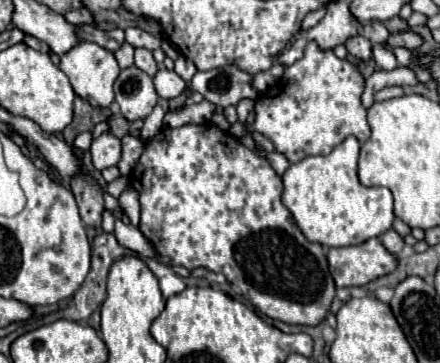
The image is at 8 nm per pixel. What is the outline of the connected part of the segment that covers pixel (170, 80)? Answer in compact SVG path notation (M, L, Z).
M160 69L160 71L154 75L154 87L156 87L156 93L158 93L162 99L168 101L168 99L174 99L174 97L182 95L188 85L186 85L186 81L184 81L176 71Z

